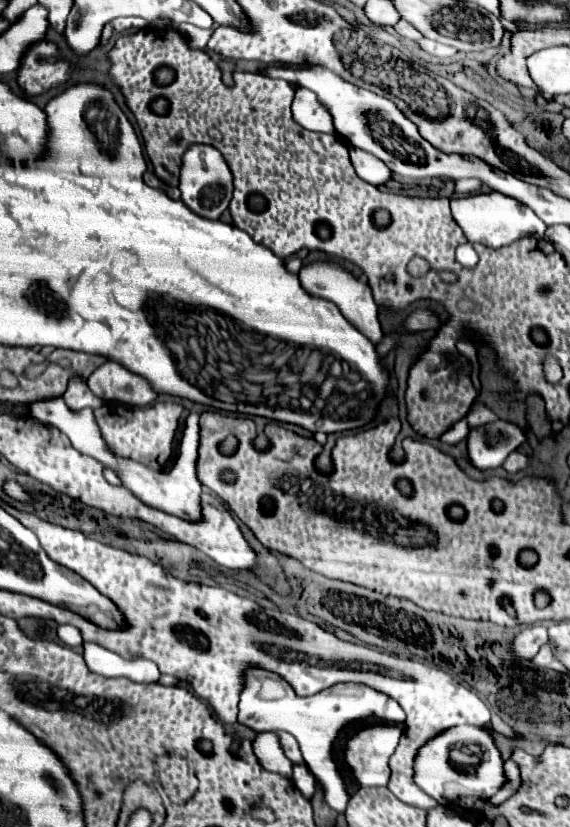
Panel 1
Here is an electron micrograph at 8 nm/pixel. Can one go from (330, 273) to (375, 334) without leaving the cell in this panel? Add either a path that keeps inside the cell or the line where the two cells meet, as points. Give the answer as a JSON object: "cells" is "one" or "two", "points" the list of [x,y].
{"cells":"one","points":[[355,304],[365,314]]}

